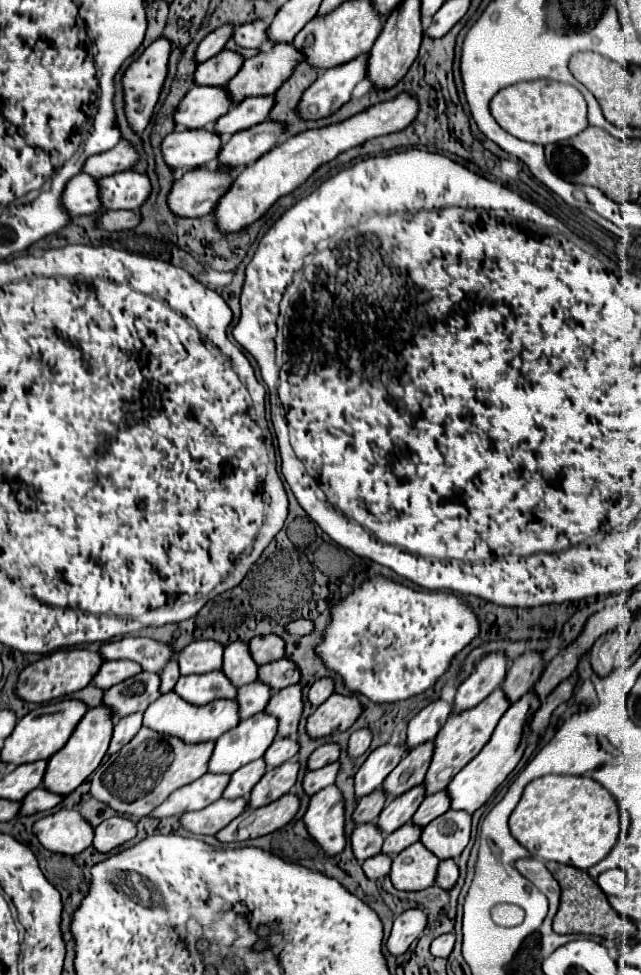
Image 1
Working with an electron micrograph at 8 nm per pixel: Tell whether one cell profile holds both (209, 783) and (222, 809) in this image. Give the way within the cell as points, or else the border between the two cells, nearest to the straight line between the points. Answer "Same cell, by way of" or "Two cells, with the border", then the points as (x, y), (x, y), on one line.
Two cells, with the border (179, 817), (186, 812), (202, 810), (202, 808), (206, 808), (212, 802), (216, 802), (216, 800), (223, 797)

